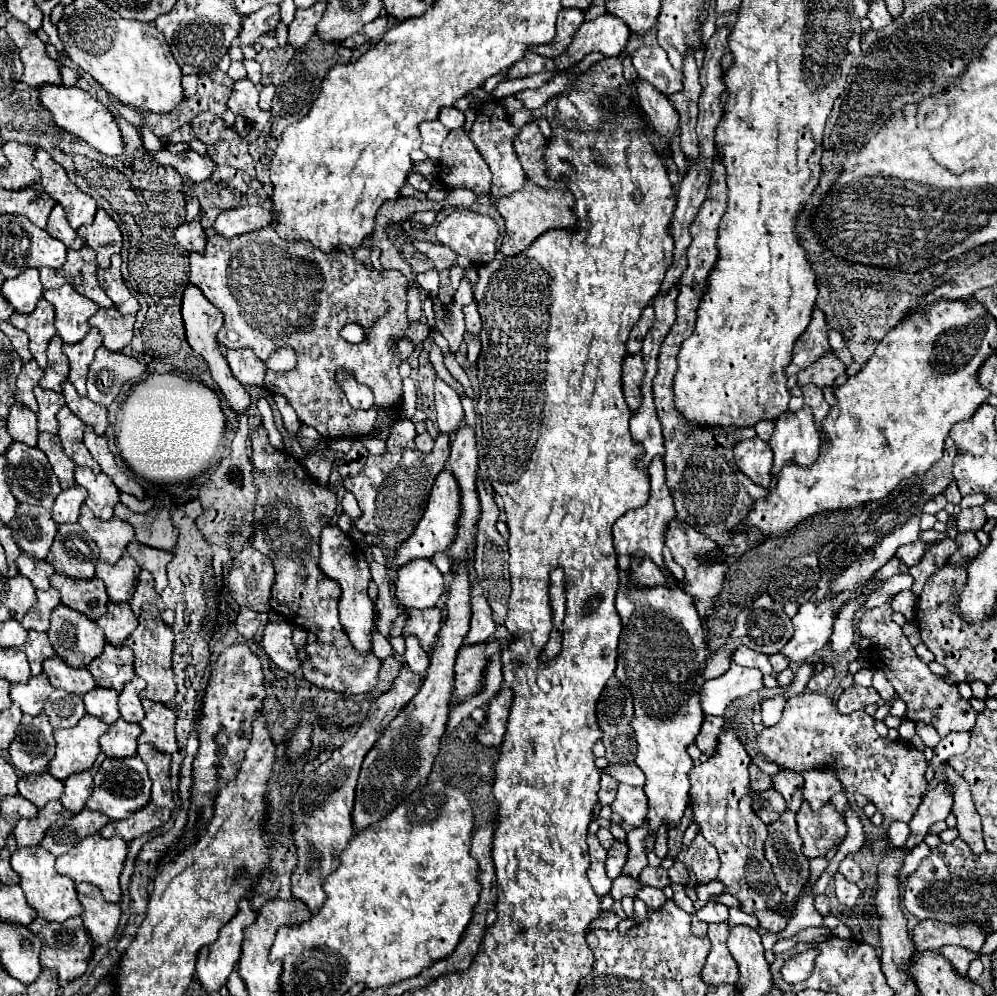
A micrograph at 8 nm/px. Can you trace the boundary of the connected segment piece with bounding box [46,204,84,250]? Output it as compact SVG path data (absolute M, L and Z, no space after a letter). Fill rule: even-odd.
M56 204L50 212L50 218L48 218L48 228L46 228L54 238L58 238L60 242L64 242L66 248L70 250L80 250L84 246L84 238L80 238L76 234L76 230L68 224L66 220L66 214L64 214L64 208L60 204Z

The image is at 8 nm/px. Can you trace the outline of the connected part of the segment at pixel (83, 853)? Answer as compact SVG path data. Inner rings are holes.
M88 836L78 846L74 846L68 854L60 856L56 860L56 870L64 876L70 876L76 884L78 882L92 882L102 890L102 896L108 902L120 902L122 890L120 890L120 872L124 866L128 854L128 846L122 838L102 838L102 836Z

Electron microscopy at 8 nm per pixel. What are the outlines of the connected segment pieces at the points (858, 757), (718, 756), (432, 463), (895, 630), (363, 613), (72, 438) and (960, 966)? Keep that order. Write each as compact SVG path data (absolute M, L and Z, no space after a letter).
M812 692L812 694L800 694L794 698L788 698L780 722L772 728L764 728L756 736L756 742L766 760L770 760L778 766L790 768L794 772L800 772L800 774L814 766L832 764L836 768L838 780L842 782L842 786L848 794L856 794L856 792L864 794L870 802L876 804L878 812L884 814L886 830L894 820L906 822L908 818L912 818L912 812L916 812L916 808L920 806L920 800L924 798L924 792L928 788L928 782L924 778L926 760L924 760L922 752L916 752L908 742L896 742L896 740L890 742L888 738L882 738L874 730L874 718L870 714L866 714L864 710L858 710L852 714L840 714L838 708L834 706L832 698L826 694Z
M724 724L714 756L692 768L688 776L692 782L690 798L694 820L700 824L700 834L720 856L718 880L726 886L726 892L742 902L746 914L754 914L758 908L776 908L782 892L772 876L772 866L768 866L768 860L764 858L766 826L750 808L748 764L750 756L736 730L730 724Z
M396 420L390 432L390 438L386 440L388 452L384 456L368 456L364 468L352 476L346 478L344 486L350 490L358 506L362 510L362 518L358 520L358 528L370 536L374 536L378 542L384 546L398 548L416 528L424 504L428 504L430 488L438 476L438 472L444 470L444 464L450 454L450 440L448 436L440 434L434 442L434 450L428 454L414 456L410 450L418 450L414 444L416 438L416 428L410 420Z
M892 598L860 616L858 620L858 636L868 638L872 642L872 664L882 670L890 684L894 686L900 700L908 706L908 718L914 722L932 724L940 736L948 736L948 732L968 732L974 728L976 710L964 700L956 688L956 684L948 684L944 678L930 672L930 668L916 656L908 638L902 634L902 628L892 620Z
M328 524L324 528L322 538L320 538L320 568L336 580L342 588L342 596L338 602L338 614L340 614L340 624L344 632L348 634L352 646L360 654L370 654L372 652L372 630L374 630L374 602L368 596L368 580L370 580L370 568L366 564L364 552L336 526Z
M68 406L60 408L58 422L60 422L58 436L60 436L60 442L62 442L62 448L64 448L66 456L72 458L78 466L90 468L92 472L100 472L98 462L90 456L88 448L82 442L82 434L84 434L86 424Z
M944 946L944 948L940 948L938 952L952 964L952 968L954 968L954 972L956 972L958 976L966 976L968 964L970 964L974 958L978 958L976 952L968 952L966 948L960 948L960 946Z

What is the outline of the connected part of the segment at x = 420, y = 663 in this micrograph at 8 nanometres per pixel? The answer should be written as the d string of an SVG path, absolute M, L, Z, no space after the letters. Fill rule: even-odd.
M410 636L410 638L406 640L406 654L404 654L404 658L406 658L408 668L410 668L412 672L424 676L424 672L426 672L426 668L428 668L428 664L430 664L430 658L428 658L428 654L420 648L420 644L418 644L418 640L416 640L414 636Z

